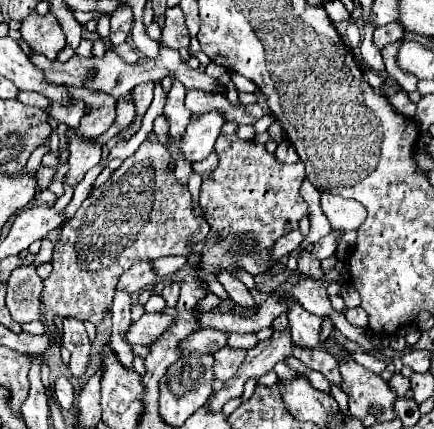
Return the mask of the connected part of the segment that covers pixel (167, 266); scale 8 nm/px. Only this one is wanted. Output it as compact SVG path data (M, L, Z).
M159 257L151 265L153 265L155 273L157 273L157 279L163 281L163 279L175 275L185 265L185 261L187 261L185 257Z

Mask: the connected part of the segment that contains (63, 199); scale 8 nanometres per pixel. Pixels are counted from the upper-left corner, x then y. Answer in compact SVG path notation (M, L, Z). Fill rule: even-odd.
M73 137L71 145L69 145L69 171L63 177L63 187L65 193L61 197L57 197L55 201L55 209L65 209L73 197L73 189L77 187L77 183L83 179L83 175L95 167L101 159L101 149L93 147L91 143L83 141L85 137Z

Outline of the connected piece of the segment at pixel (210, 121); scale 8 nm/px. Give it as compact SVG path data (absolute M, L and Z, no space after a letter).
M211 111L211 113L199 115L197 121L189 123L179 141L175 141L169 135L165 141L165 147L169 149L169 155L171 155L169 171L175 169L175 161L179 155L183 155L189 163L203 161L213 151L215 139L219 137L219 129L223 127L223 123L225 119L221 117L221 113Z

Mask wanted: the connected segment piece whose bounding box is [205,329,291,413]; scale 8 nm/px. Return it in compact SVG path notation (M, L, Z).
M289 329L287 331L275 331L271 339L259 341L253 349L247 351L247 357L241 363L241 369L229 381L225 381L225 385L219 391L215 391L213 397L207 401L205 407L209 409L209 413L221 411L221 407L229 399L235 399L235 397L239 397L243 393L243 385L249 379L263 377L267 371L273 369L273 365L277 361L283 361L289 355L291 355Z

